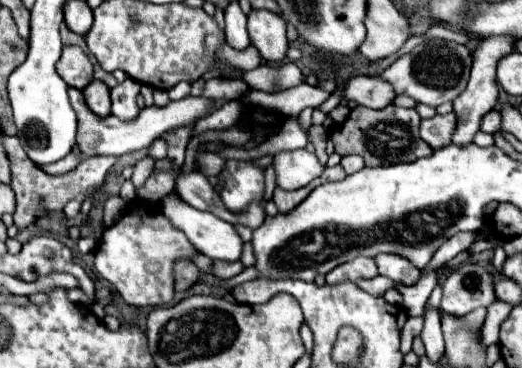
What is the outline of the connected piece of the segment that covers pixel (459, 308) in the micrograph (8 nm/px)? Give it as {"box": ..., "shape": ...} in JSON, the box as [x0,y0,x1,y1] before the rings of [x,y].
{"box":[440,263,496,315],"shape":[[[464,263],[452,269],[442,287],[444,299],[440,309],[452,315],[466,315],[476,307],[488,307],[496,301],[494,277],[478,263]]]}

